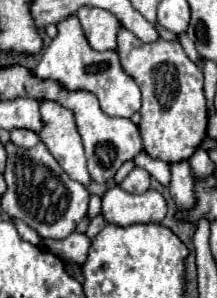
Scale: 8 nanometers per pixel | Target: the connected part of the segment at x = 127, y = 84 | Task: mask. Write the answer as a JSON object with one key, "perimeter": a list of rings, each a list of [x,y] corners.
{"perimeter":[[[76,16],[58,24],[58,36],[52,40],[48,50],[44,52],[40,64],[34,70],[34,76],[40,80],[54,80],[68,92],[86,90],[98,96],[100,108],[108,116],[130,118],[134,112],[140,110],[140,88],[138,84],[122,70],[118,54],[114,50],[96,52],[88,46],[82,26]]]}

